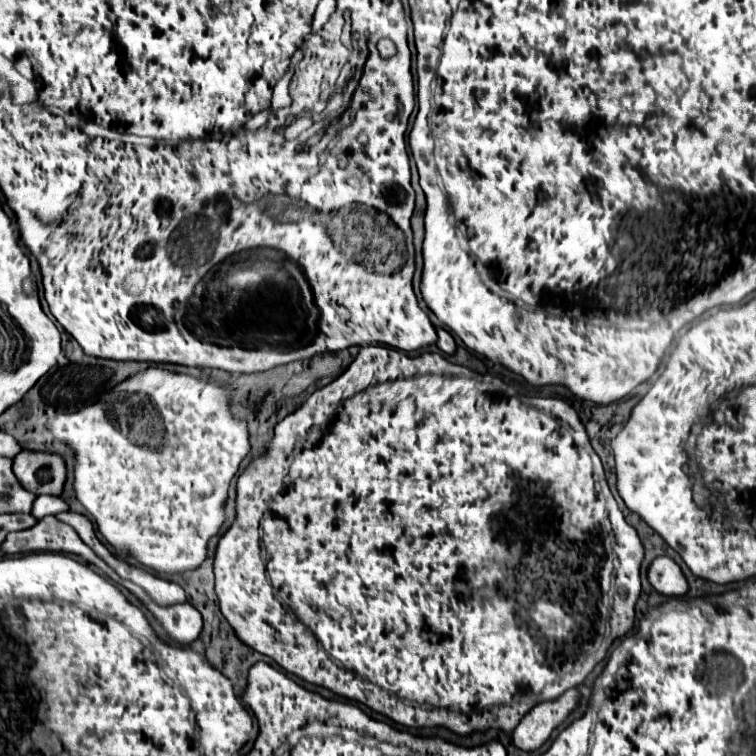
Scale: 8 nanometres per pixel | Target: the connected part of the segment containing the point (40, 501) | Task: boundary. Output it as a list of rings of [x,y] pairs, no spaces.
[[[38,496],[34,500],[34,504],[32,504],[30,514],[36,520],[40,520],[40,518],[44,518],[48,514],[58,514],[58,512],[64,512],[64,510],[68,510],[68,504],[62,498],[58,498],[58,496]]]

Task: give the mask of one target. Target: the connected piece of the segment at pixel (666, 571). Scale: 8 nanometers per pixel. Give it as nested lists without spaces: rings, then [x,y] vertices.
[[[658,556],[648,568],[650,584],[666,596],[682,596],[688,590],[688,582],[680,566],[670,556]]]

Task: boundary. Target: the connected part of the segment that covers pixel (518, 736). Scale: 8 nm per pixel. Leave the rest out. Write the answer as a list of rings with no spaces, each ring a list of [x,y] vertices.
[[[572,688],[572,690],[564,692],[560,698],[556,698],[554,702],[542,702],[538,706],[534,706],[514,728],[514,732],[512,732],[514,744],[526,752],[538,750],[548,740],[552,730],[576,706],[578,696],[580,696],[578,690]]]

